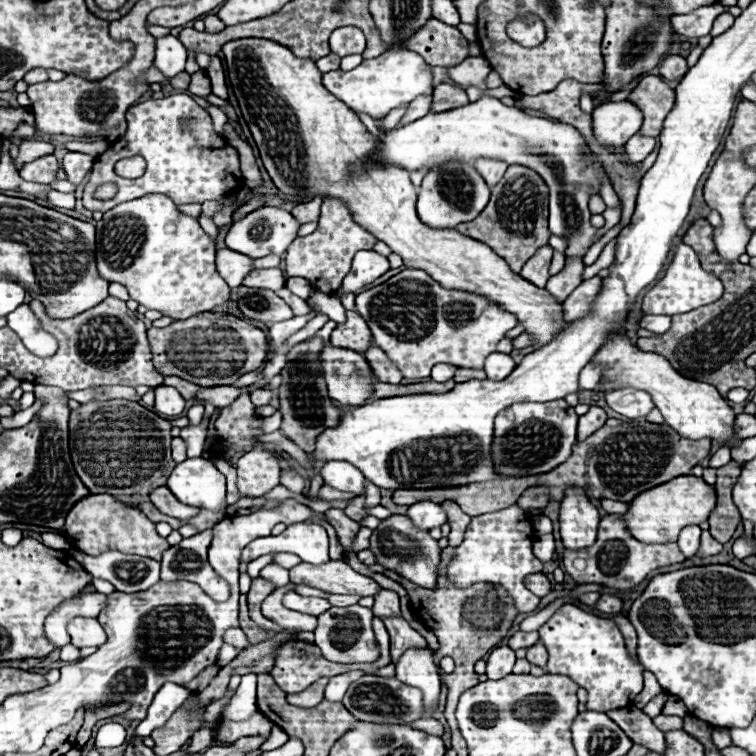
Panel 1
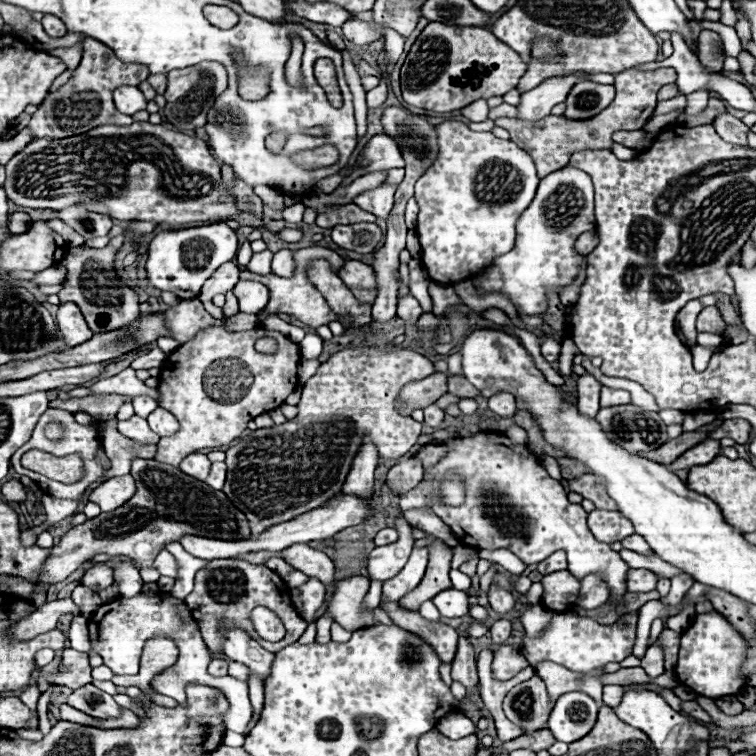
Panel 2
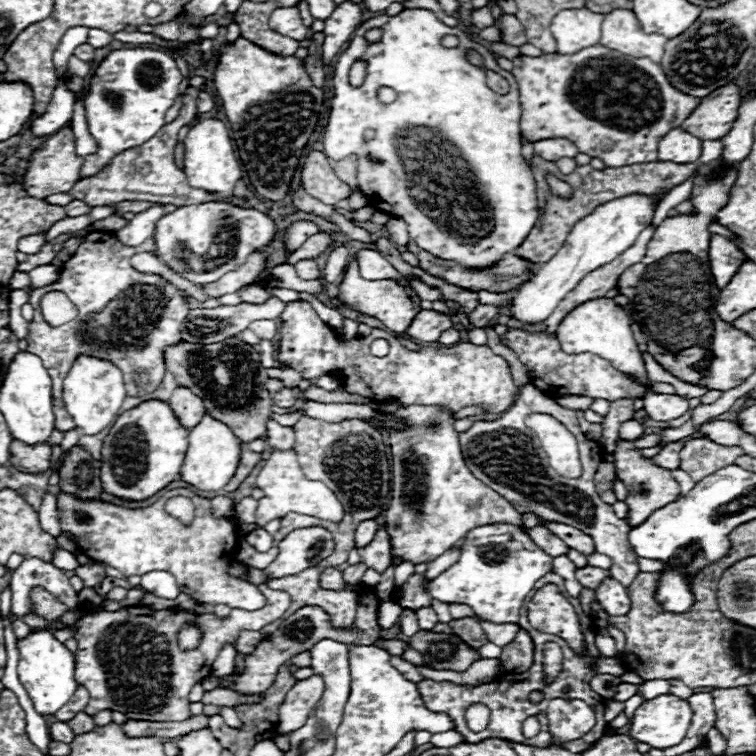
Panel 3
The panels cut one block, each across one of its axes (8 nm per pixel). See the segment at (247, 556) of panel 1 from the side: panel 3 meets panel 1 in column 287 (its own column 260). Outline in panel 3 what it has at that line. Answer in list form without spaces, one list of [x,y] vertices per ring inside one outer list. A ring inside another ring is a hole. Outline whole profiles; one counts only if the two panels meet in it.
[[[258,528],[258,530],[254,530],[254,532],[250,532],[250,534],[246,534],[246,542],[254,548],[254,550],[258,550],[258,552],[266,552],[266,550],[270,550],[272,548],[272,536],[266,532],[266,530],[262,530],[262,528]]]

